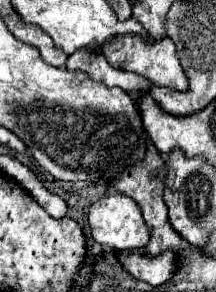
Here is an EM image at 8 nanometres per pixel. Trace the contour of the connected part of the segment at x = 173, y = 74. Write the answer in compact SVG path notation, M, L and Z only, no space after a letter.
M122 35L122 37L110 39L108 43L104 43L104 51L102 53L104 53L106 61L114 69L138 73L138 75L146 77L154 85L162 85L162 87L170 87L170 89L178 89L178 91L186 91L188 89L188 77L184 73L184 67L178 61L176 45L174 45L172 39L144 43L142 39L136 39L136 35Z

